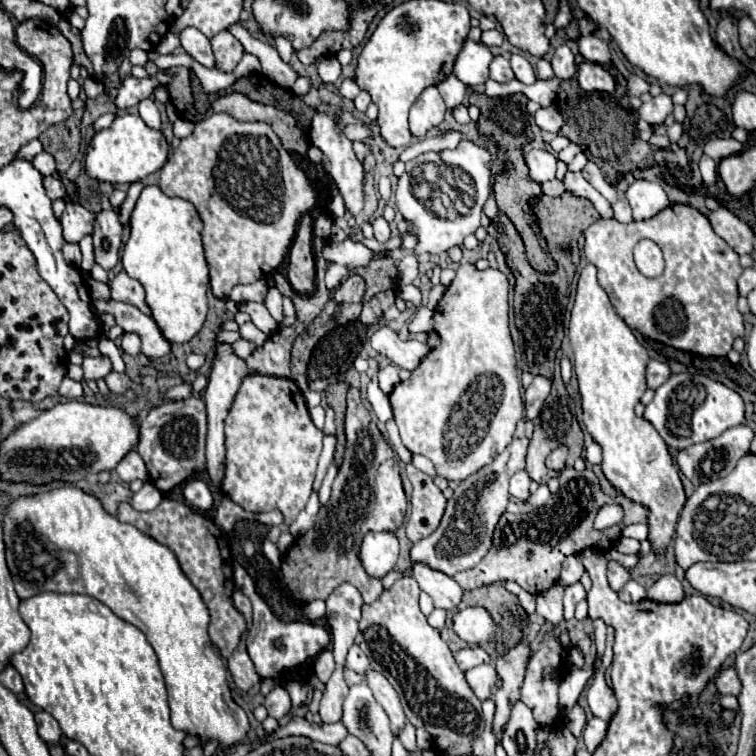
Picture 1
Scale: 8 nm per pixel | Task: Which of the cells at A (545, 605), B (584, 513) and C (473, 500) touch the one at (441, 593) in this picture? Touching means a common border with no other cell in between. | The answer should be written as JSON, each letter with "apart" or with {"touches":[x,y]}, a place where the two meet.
{"A":"apart","B":{"touches":[458,584]},"C":{"touches":[433,568]}}

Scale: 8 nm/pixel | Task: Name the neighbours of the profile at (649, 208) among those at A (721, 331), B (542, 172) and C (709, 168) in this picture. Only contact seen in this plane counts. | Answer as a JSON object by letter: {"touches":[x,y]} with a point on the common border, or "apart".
{"A":{"touches":[653,215]},"B":"apart","C":"apart"}

